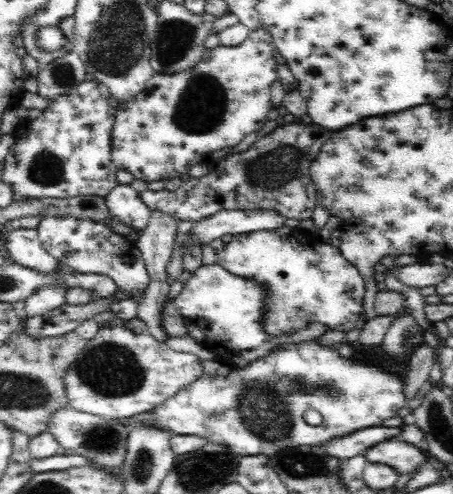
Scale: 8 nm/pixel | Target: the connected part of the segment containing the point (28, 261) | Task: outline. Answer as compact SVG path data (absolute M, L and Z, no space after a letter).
M36 226L11 229L6 246L10 252L10 258L24 267L36 268L45 274L50 274L59 267L42 248Z

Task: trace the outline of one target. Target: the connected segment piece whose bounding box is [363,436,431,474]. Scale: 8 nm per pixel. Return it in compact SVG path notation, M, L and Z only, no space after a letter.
M398 436L369 446L363 452L368 463L384 463L391 466L396 472L410 473L418 468L418 465L430 461L426 452L414 448L411 444L404 442Z

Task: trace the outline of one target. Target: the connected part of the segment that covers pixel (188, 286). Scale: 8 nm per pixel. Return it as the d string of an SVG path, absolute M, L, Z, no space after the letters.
M218 263L205 264L191 270L190 279L184 283L180 294L176 296L175 306L182 318L199 326L205 335L204 347L217 355L220 363L231 369L241 369L250 362L280 351L283 347L292 347L304 342L317 340L326 332L323 324L306 326L302 332L294 331L287 336L268 338L259 327L260 310L264 306L262 289L252 279L234 277Z

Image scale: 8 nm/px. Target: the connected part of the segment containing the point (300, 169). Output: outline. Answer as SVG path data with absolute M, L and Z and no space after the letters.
M286 122L264 135L246 151L229 155L226 173L220 172L215 166L205 176L192 177L189 181L182 182L176 191L147 189L139 192L138 196L151 212L158 211L178 221L189 220L192 223L226 209L262 212L273 210L286 219L308 220L317 205L309 166L330 135L330 131L314 122Z

